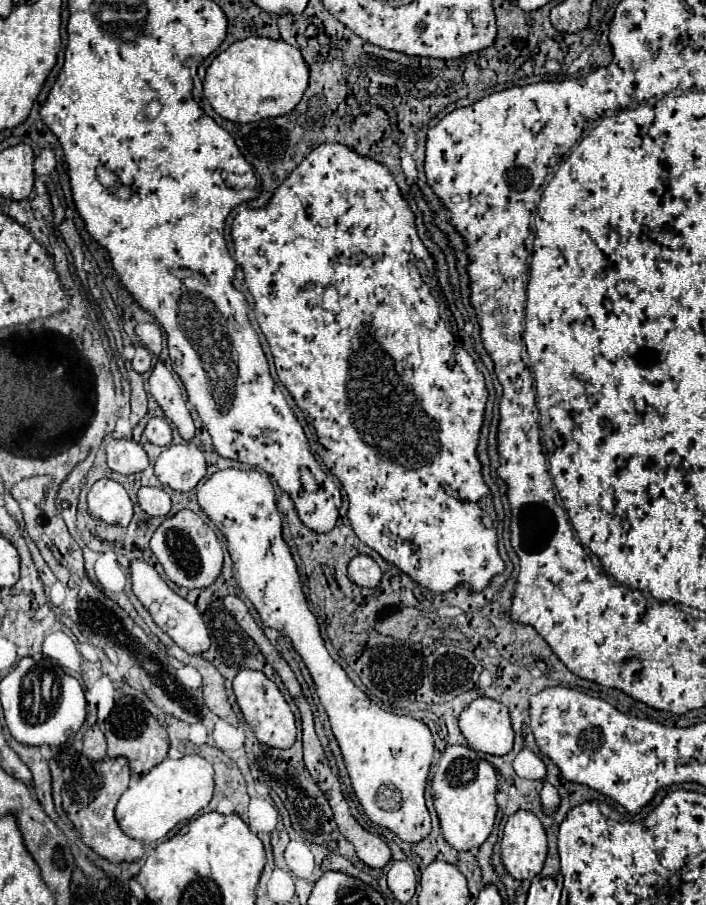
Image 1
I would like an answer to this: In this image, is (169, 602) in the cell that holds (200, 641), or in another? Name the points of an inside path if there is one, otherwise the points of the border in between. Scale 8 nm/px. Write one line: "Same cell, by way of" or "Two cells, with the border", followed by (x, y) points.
Same cell, by way of (184, 611)

